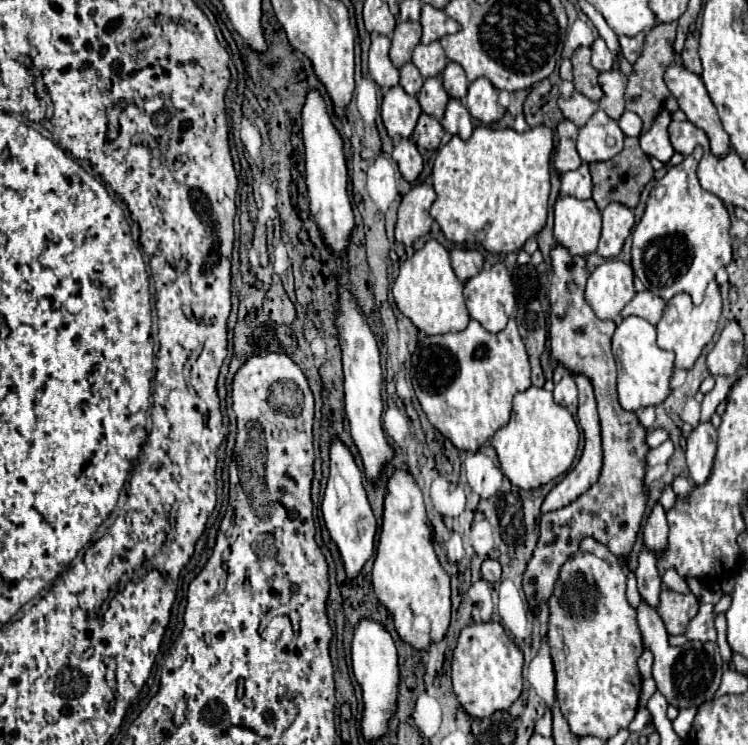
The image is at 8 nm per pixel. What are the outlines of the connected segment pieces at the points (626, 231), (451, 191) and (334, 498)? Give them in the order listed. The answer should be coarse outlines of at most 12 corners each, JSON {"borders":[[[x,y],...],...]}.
{"borders":[[[621,203],[603,209],[597,253],[613,259],[635,225],[633,211]],[[477,127],[437,151],[431,217],[517,253],[545,227],[553,131]],[[331,441],[321,509],[347,579],[373,555],[377,523],[351,451]]]}

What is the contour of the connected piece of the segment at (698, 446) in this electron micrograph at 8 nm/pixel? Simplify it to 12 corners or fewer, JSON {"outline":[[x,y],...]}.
{"outline":[[699,423],[687,437],[689,475],[697,485],[709,477],[717,429]]}

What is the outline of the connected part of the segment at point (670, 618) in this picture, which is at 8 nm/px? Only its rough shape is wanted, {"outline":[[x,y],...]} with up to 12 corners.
{"outline":[[663,589],[659,617],[669,635],[683,635],[697,615],[693,593]]}

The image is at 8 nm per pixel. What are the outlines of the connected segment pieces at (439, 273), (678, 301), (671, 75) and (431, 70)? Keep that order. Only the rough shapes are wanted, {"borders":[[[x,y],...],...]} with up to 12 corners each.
{"borders":[[[433,239],[401,265],[397,309],[425,335],[469,323],[463,283]],[[717,281],[699,307],[687,293],[667,303],[657,345],[689,371],[715,335],[721,315]],[[683,63],[665,83],[687,119],[707,133],[719,157],[731,149],[701,77]],[[439,41],[417,45],[413,65],[427,77],[437,77],[447,65]]]}

